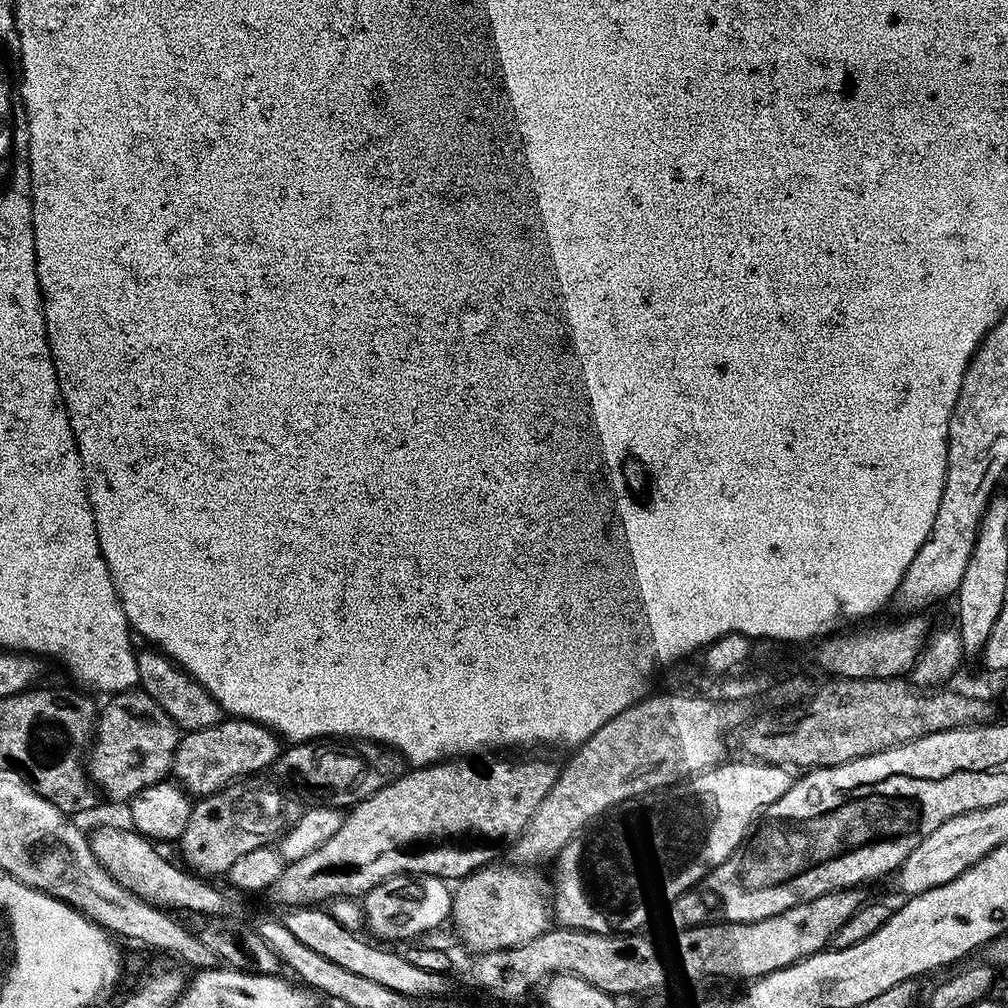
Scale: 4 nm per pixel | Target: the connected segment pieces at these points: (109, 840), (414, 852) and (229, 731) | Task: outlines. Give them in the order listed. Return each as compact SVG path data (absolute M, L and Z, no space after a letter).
M100 828L90 836L92 853L96 855L101 866L126 890L163 910L185 908L188 912L197 912L197 917L200 918L229 915L228 900L212 885L215 883L211 879L183 867L175 868L147 836L141 836L135 830L127 830Z
M524 756L521 760L492 760L485 768L480 764L471 764L472 762L468 758L449 758L441 760L438 764L413 767L411 770L405 771L404 775L399 776L394 782L382 786L382 790L370 794L370 798L352 805L351 808L347 809L341 826L330 838L327 838L326 842L322 842L316 850L309 852L305 857L285 863L282 874L279 874L273 884L268 887L266 896L269 896L276 904L284 904L285 909L316 906L321 902L332 901L336 897L363 897L372 888L394 875L424 873L439 876L445 882L456 882L475 872L477 868L489 863L491 856L488 855L492 852L492 844L498 843L499 840L509 839L508 841L511 841L519 836L521 830L528 824L528 819L534 814L534 810L538 810L538 802L542 802L542 798L546 798L546 794L550 794L550 786L554 786L558 775L558 764L555 764L552 760L543 760L540 756Z
M224 718L206 729L185 731L180 737L171 775L189 797L209 796L241 778L260 774L263 768L271 769L282 751L281 737L265 724L253 720Z

